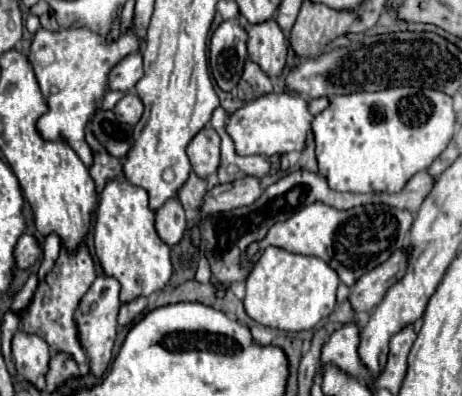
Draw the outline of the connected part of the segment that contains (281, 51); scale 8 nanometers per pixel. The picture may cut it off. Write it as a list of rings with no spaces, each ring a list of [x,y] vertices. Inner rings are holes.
[[[268,20],[248,28],[248,58],[256,62],[270,78],[282,74],[286,52],[288,44],[276,20]]]

